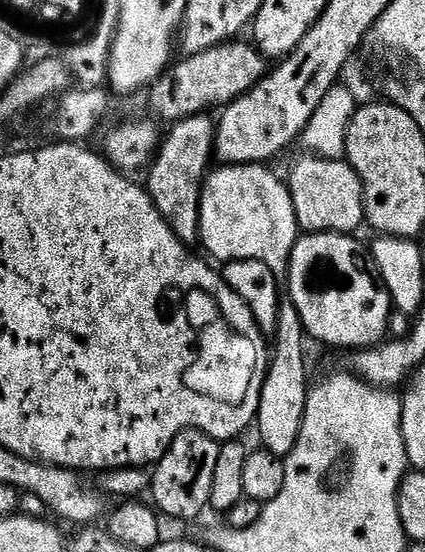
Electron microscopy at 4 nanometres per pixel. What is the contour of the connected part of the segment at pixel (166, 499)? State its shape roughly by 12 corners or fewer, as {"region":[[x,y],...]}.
{"region":[[181,430],[154,463],[159,515],[207,513],[220,443]]}

